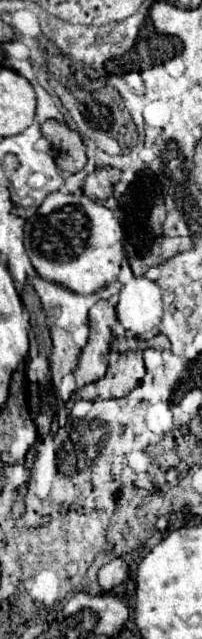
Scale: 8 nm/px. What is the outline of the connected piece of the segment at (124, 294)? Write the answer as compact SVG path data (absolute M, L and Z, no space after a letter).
M136 277L128 285L124 285L118 295L113 295L107 301L116 307L118 321L124 325L124 329L132 331L134 335L142 335L142 333L152 331L162 319L162 291L154 281L148 281L146 277Z

